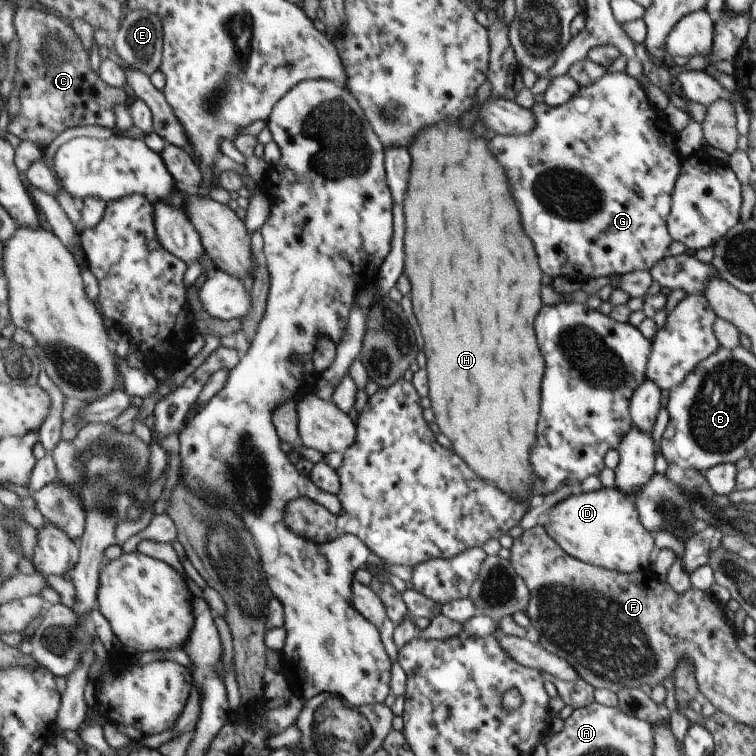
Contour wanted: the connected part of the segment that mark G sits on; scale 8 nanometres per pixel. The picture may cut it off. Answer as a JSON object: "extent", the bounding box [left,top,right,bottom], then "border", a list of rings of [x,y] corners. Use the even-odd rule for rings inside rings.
{"extent":[493,72,679,282],"border":[[[625,72],[604,73],[593,84],[579,87],[571,101],[558,107],[547,103],[533,103],[529,109],[536,118],[534,130],[526,135],[495,136],[493,138],[493,154],[501,158],[501,166],[509,170],[509,182],[513,182],[513,198],[517,198],[517,206],[521,206],[521,218],[525,218],[525,230],[529,230],[529,238],[537,242],[537,254],[541,254],[541,270],[549,278],[563,277],[582,282],[590,278],[615,277],[633,271],[649,271],[652,266],[668,256],[669,243],[672,240],[666,218],[670,213],[671,194],[679,177],[679,158],[673,146],[671,136],[667,136],[665,118],[659,116],[657,109],[645,98],[639,81]]]}

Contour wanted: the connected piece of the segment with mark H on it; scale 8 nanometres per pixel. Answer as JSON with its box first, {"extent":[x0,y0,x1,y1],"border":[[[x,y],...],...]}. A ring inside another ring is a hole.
{"extent":[401,122,543,497],"border":[[[441,122],[439,126],[429,126],[417,134],[417,138],[409,144],[409,154],[413,156],[413,172],[409,170],[407,190],[401,204],[405,216],[405,276],[411,282],[411,304],[417,324],[423,334],[425,342],[425,358],[427,358],[427,372],[429,372],[429,400],[431,400],[434,421],[442,434],[451,440],[453,450],[481,474],[481,478],[489,478],[489,482],[497,482],[504,493],[518,497],[530,497],[533,494],[535,475],[529,470],[529,446],[535,442],[535,424],[539,416],[539,386],[543,378],[543,358],[535,346],[533,334],[533,318],[541,308],[539,300],[539,286],[541,286],[541,270],[537,266],[537,258],[533,252],[531,240],[523,234],[519,226],[519,214],[515,202],[509,194],[509,186],[499,162],[487,148],[487,140],[483,136],[475,136],[471,130],[463,130],[457,122]]]}

